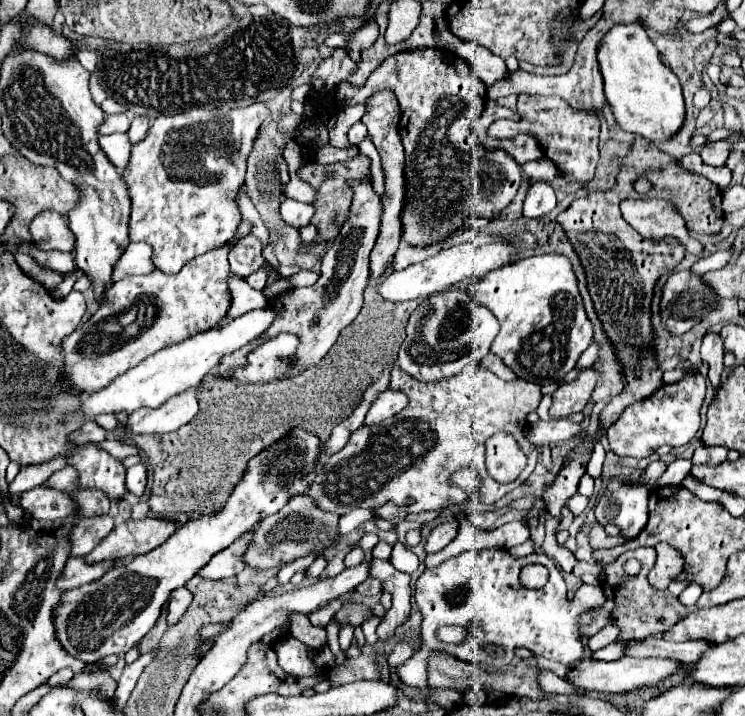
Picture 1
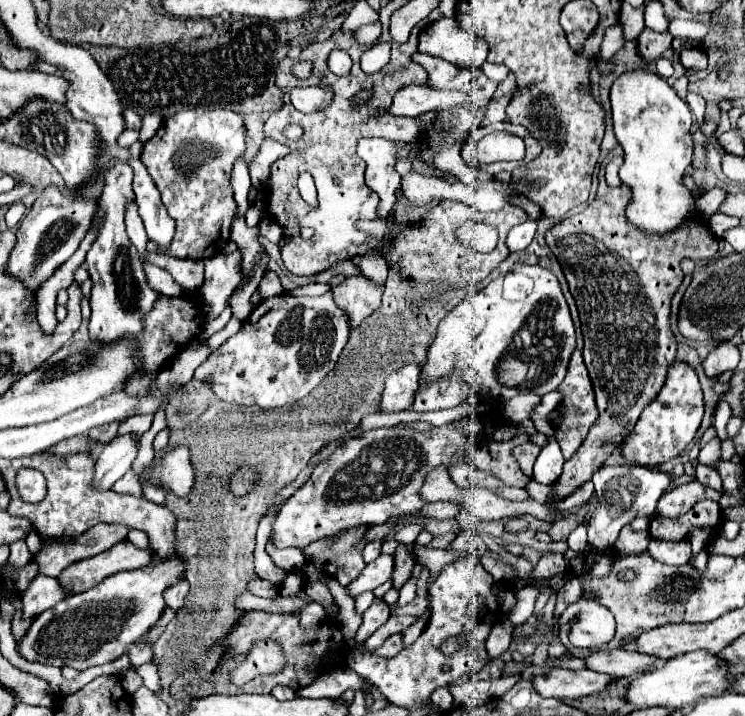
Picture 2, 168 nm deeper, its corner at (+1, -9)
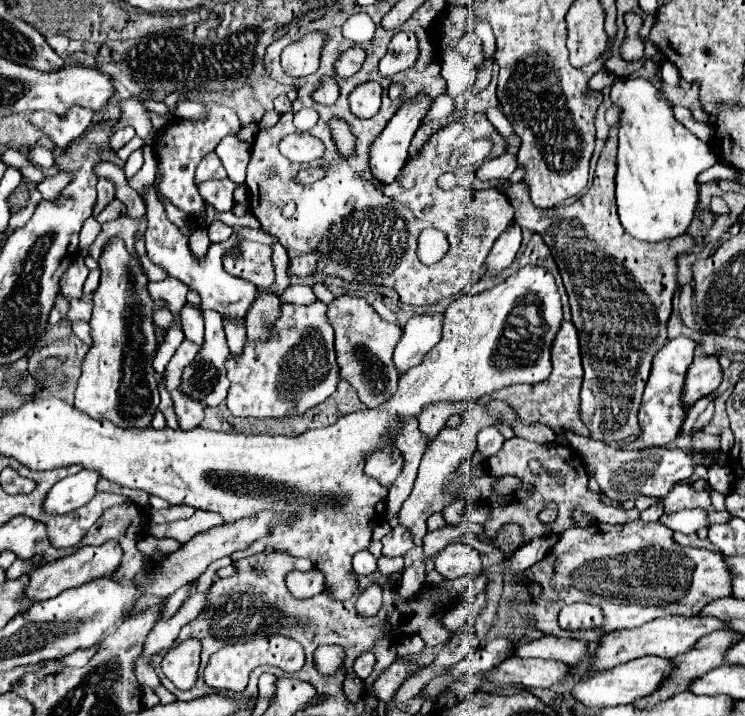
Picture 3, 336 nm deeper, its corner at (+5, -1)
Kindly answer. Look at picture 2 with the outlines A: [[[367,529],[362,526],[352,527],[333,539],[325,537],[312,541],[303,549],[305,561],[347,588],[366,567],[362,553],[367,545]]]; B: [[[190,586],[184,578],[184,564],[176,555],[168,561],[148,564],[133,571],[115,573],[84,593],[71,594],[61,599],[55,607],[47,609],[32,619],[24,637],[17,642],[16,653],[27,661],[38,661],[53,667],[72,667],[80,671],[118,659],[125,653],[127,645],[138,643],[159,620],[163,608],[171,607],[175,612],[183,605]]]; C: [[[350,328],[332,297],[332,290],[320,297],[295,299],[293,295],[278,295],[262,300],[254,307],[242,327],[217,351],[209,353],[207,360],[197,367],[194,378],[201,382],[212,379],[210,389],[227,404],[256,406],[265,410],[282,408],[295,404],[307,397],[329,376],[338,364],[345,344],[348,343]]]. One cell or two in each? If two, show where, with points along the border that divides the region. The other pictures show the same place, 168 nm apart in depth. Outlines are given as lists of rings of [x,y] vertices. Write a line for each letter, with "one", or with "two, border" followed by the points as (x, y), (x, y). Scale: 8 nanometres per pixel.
A: one
B: two, border (183, 578), (180, 577), (162, 591), (162, 598), (166, 605)
C: one

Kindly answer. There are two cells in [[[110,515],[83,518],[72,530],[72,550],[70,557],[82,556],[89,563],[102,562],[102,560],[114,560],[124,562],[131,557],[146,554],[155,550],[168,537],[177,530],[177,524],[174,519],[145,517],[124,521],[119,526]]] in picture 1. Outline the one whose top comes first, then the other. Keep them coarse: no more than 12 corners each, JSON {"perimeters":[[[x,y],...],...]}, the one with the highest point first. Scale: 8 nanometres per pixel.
{"perimeters":[[[110,515],[83,518],[70,557],[90,554],[115,527]],[[174,519],[124,521],[85,556],[89,563],[155,550],[177,530]]]}

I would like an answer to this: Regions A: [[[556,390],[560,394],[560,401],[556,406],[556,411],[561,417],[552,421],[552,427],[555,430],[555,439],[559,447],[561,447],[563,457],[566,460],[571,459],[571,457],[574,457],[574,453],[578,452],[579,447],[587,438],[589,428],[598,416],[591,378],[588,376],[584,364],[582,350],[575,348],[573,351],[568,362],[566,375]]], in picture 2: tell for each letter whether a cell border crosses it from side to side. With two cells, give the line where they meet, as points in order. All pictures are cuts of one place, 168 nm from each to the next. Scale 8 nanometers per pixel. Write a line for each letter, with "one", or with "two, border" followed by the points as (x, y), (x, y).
A: one

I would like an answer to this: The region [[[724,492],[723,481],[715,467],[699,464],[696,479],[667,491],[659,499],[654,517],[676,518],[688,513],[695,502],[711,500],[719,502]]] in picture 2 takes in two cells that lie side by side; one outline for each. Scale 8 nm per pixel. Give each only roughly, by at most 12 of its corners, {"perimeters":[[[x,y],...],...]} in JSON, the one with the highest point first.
{"perimeters":[[[699,464],[696,481],[724,492],[723,481],[715,467]],[[696,480],[662,495],[654,517],[682,517],[695,502],[721,494]]]}

